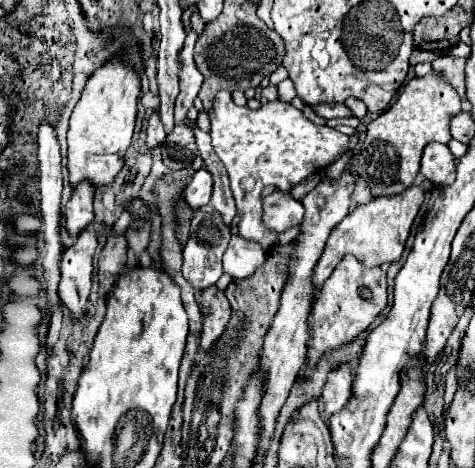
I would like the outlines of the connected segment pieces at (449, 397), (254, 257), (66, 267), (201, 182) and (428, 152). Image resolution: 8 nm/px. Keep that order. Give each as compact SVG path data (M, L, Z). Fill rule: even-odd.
M457 357L457 360L456 360L456 363L454 364L454 366L451 367L451 369L448 371L448 373L445 377L443 420L445 419L445 413L447 413L447 409L449 408L449 405L452 403L453 397L455 395L455 391L457 389L457 378L456 378L456 373L455 373L455 370L454 370L457 363L458 363L458 357Z
M233 235L223 255L223 273L233 279L245 279L265 263L265 251L259 243L247 241L241 235Z
M89 229L75 239L75 243L63 253L65 257L61 259L59 299L71 311L73 321L79 321L87 313L95 247L97 235L93 229Z
M199 169L191 183L185 187L185 201L189 205L199 205L199 203L209 203L213 193L213 177L207 169Z
M429 143L421 157L421 173L433 185L451 185L455 181L455 157L443 143Z

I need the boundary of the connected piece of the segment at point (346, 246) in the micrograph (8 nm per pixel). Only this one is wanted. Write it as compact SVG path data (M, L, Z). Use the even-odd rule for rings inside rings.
M411 185L405 193L401 195L391 195L391 197L375 197L365 205L355 207L353 211L347 213L347 217L331 231L329 241L325 245L325 251L315 265L313 281L315 281L315 291L319 293L323 281L331 275L335 265L345 257L345 253L355 255L363 265L367 267L381 267L399 261L405 241L409 237L411 225L421 209L421 203L425 199L425 193L419 185Z

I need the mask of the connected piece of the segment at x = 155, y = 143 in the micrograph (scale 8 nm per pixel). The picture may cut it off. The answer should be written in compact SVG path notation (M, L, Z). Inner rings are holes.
M155 111L151 117L149 117L149 123L147 123L147 147L153 149L153 147L159 147L163 141L165 141L167 133L163 129L163 123L159 119L159 111Z

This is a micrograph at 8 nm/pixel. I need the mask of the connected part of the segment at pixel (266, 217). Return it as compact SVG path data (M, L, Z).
M275 191L263 199L263 225L273 233L283 233L303 221L303 205L289 193Z

